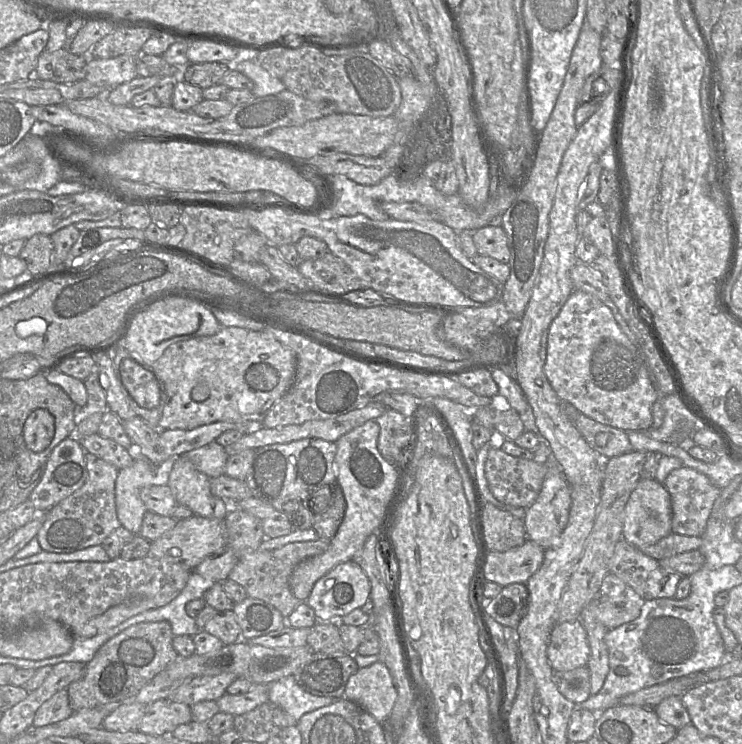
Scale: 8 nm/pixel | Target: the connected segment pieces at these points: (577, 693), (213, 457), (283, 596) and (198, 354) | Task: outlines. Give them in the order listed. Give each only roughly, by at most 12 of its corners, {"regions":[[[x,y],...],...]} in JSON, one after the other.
{"regions":[[[586,666],[553,670],[560,693],[575,705],[590,697]],[[212,441],[185,453],[211,479],[224,474],[229,455]],[[230,505],[227,547],[237,557],[228,579],[286,619],[300,604],[295,567],[328,541],[262,551],[261,521]],[[221,327],[152,367],[158,429],[262,421],[296,357],[269,332]]]}

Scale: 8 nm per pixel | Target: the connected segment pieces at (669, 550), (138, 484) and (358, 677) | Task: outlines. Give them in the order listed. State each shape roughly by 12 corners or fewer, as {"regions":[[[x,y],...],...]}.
{"regions":[[[670,533],[655,544],[637,547],[657,561],[698,550],[702,537]],[[137,456],[120,469],[115,500],[121,526],[139,535],[148,512],[142,488],[155,466]],[[378,660],[350,676],[343,698],[383,726],[397,691]]]}

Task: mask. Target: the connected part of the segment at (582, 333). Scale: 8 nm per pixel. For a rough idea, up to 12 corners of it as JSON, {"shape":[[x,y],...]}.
{"shape":[[579,290],[550,324],[558,398],[623,431],[658,392],[610,308]]}

